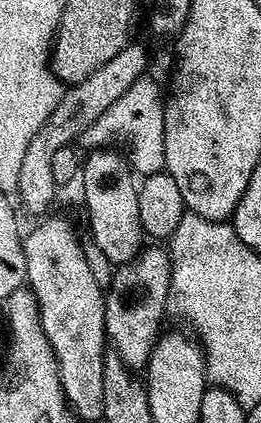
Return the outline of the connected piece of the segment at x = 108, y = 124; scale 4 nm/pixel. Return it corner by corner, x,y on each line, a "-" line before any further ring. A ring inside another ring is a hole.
145,74
136,81
132,81
131,87
113,105
108,105
108,109
104,109
104,113
100,113
97,121
80,133
75,139
75,146
81,152
89,153
113,144
110,143
113,139
120,139
126,143
127,148
125,147
125,150
132,156
132,163
135,168
165,168
164,113
166,112
166,105
164,91
162,95
157,81
150,78
149,74
-
132,154
134,154
134,159

